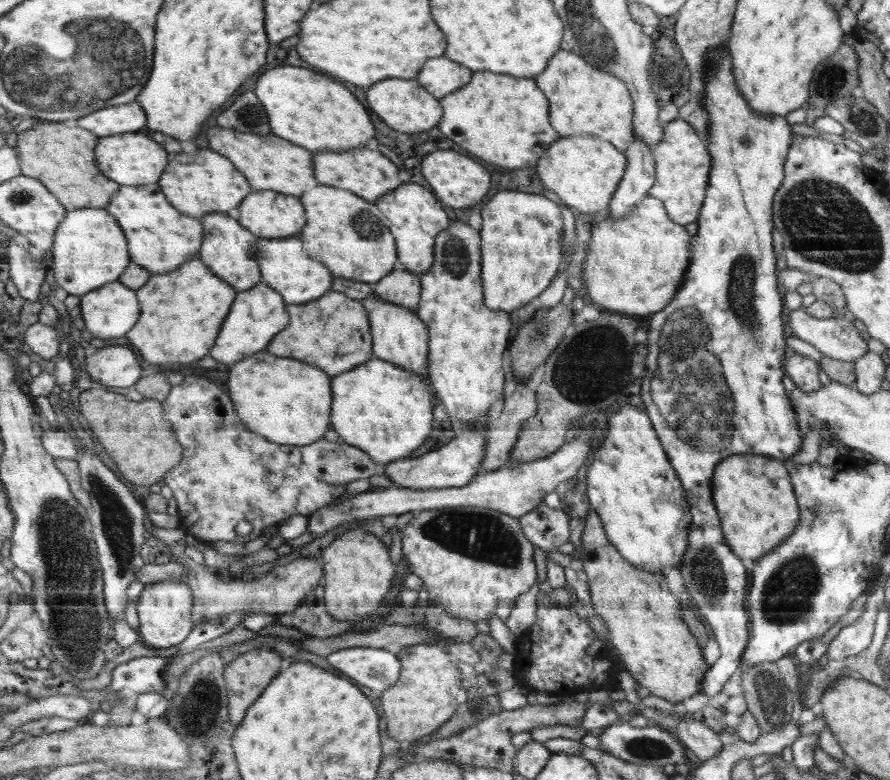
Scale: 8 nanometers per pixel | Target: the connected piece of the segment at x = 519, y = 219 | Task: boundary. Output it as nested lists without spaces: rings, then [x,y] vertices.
[[[498,192],[481,212],[482,286],[487,307],[512,312],[550,286],[562,262],[562,216],[560,208],[543,194]]]

